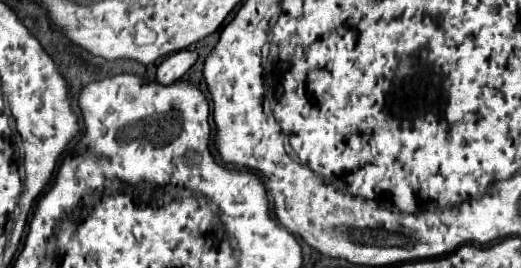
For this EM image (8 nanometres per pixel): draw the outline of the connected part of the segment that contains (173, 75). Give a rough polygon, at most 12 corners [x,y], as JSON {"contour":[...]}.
{"contour":[[176,52],[158,66],[156,82],[172,84],[186,74],[198,54]]}

